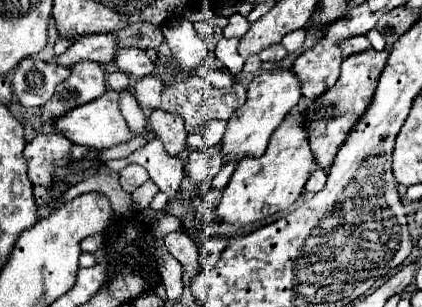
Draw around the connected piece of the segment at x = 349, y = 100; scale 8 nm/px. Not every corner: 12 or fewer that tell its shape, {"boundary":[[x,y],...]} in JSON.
{"boundary":[[389,51],[351,55],[307,107],[309,145],[327,171],[371,105]]}

